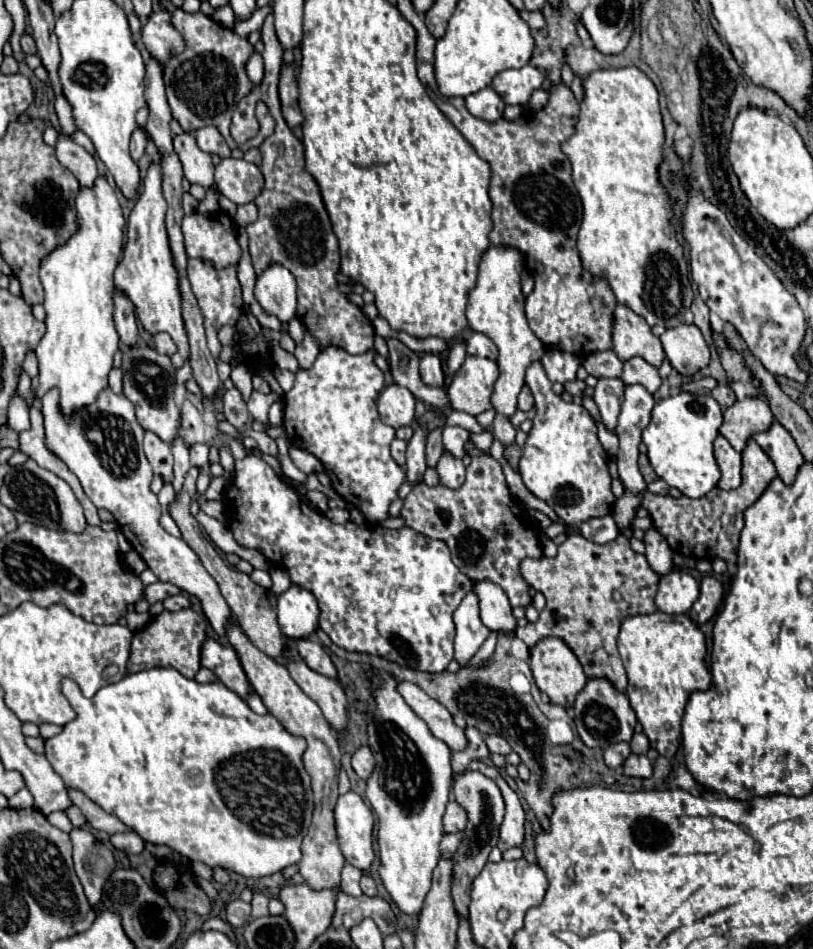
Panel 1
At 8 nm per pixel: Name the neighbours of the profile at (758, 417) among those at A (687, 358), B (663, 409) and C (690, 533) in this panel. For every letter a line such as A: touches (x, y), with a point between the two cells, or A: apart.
A: apart
B: touches (722, 421)
C: touches (745, 445)

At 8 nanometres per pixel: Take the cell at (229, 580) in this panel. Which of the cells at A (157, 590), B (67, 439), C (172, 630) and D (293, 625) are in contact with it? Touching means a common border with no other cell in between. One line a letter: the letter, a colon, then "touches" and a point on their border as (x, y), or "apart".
A: apart
B: touches (209, 574)
C: apart
D: touches (277, 619)

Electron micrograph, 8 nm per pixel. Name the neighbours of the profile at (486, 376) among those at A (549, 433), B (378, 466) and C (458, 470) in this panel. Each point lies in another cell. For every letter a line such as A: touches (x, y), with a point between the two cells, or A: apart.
A: apart
B: apart
C: apart

